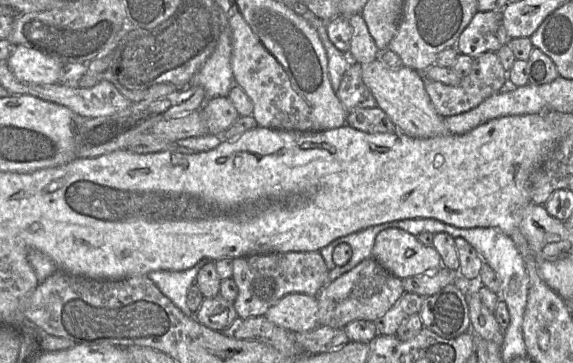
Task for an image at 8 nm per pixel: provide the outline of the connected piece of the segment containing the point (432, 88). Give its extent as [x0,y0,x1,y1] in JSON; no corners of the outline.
[425,51,508,116]

